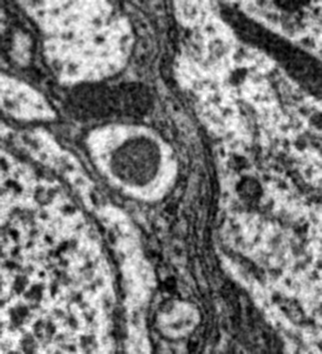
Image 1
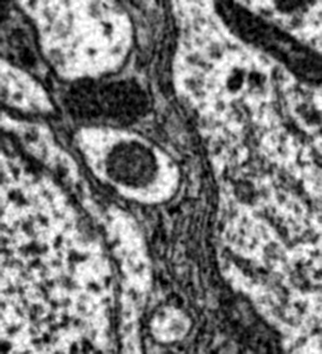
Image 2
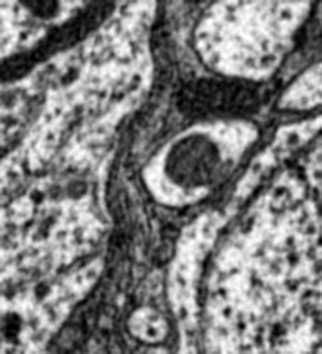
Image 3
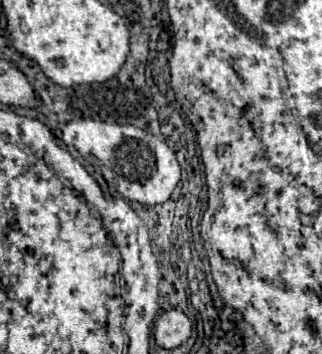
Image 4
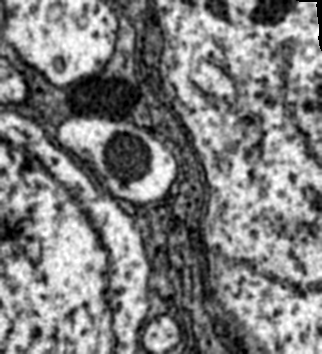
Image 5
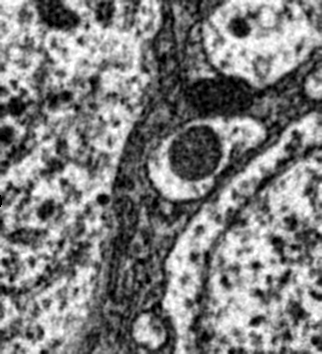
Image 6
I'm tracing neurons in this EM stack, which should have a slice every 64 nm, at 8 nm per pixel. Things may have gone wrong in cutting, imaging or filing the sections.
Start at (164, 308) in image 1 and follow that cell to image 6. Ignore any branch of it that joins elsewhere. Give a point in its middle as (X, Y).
(147, 330)

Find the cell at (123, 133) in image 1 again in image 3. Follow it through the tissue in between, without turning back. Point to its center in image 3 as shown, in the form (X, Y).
(186, 169)

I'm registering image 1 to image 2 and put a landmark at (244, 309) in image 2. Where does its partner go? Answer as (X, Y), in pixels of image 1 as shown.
(243, 311)

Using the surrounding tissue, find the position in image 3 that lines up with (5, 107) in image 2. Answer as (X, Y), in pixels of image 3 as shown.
(319, 109)

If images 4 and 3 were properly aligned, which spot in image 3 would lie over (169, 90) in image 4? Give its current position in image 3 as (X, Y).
(157, 91)

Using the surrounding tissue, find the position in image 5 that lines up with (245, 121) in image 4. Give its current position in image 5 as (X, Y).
(243, 121)

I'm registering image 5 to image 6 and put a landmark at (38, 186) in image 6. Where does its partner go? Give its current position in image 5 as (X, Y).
(284, 184)

